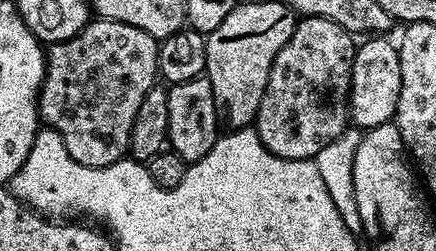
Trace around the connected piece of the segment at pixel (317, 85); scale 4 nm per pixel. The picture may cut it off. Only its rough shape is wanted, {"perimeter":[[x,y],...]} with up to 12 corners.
{"perimeter":[[295,21],[260,140],[314,159],[348,128],[355,35]]}

